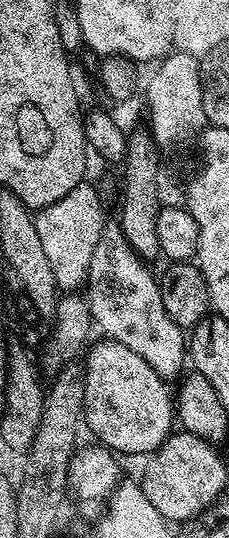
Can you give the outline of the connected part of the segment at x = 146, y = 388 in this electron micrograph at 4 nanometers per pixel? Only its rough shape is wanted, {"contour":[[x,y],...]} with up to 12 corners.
{"contour":[[94,340],[84,424],[114,454],[152,455],[174,394],[131,347]]}

